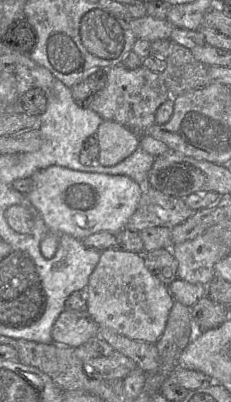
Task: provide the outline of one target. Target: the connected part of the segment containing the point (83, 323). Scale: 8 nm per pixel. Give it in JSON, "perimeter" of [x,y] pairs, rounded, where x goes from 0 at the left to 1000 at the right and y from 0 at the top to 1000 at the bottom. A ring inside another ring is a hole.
{"perimeter":[[[277,771],[225,813],[229,853],[333,866],[420,836],[429,808],[377,774]]]}

